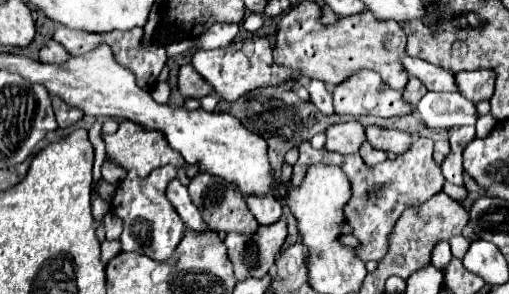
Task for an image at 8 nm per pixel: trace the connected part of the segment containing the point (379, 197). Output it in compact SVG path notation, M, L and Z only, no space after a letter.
M418 138L412 148L396 156L394 160L386 160L376 166L368 166L360 154L336 154L328 150L314 150L310 142L302 142L300 146L300 158L294 166L292 182L300 184L308 164L336 164L340 166L352 180L352 200L346 204L346 214L348 214L348 224L354 228L354 236L360 238L362 246L356 248L356 254L364 262L380 262L386 256L388 250L388 236L390 230L394 228L396 220L406 208L420 206L422 202L430 200L430 196L442 192L444 186L444 176L440 172L440 166L432 160L432 140L430 138Z

